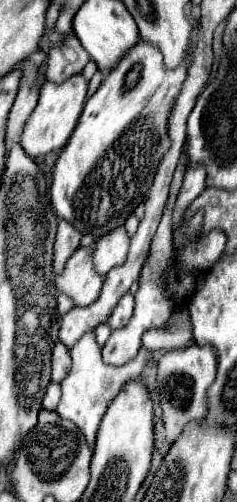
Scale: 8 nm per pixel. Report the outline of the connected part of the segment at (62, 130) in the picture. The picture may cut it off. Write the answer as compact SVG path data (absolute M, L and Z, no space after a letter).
M73 75L71 79L67 79L63 83L45 81L43 87L39 89L37 107L31 113L31 117L27 119L27 125L21 135L23 151L29 157L39 157L39 155L47 155L51 151L63 149L63 145L67 143L71 131L75 129L75 125L81 117L81 111L85 107L85 95L87 95L87 81L83 79L83 75Z

